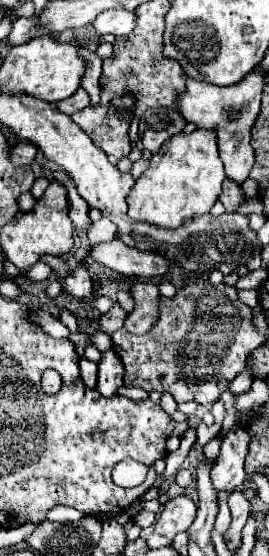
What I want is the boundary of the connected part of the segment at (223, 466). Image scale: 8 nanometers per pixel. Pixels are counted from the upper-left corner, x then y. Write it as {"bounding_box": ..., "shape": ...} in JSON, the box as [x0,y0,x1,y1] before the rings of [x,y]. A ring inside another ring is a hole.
{"bounding_box":[211,426,249,492],"shape":[[[235,426],[221,444],[221,454],[211,470],[211,482],[213,488],[219,492],[233,492],[237,490],[245,480],[245,454],[249,448],[249,434],[245,434],[245,428]]]}

